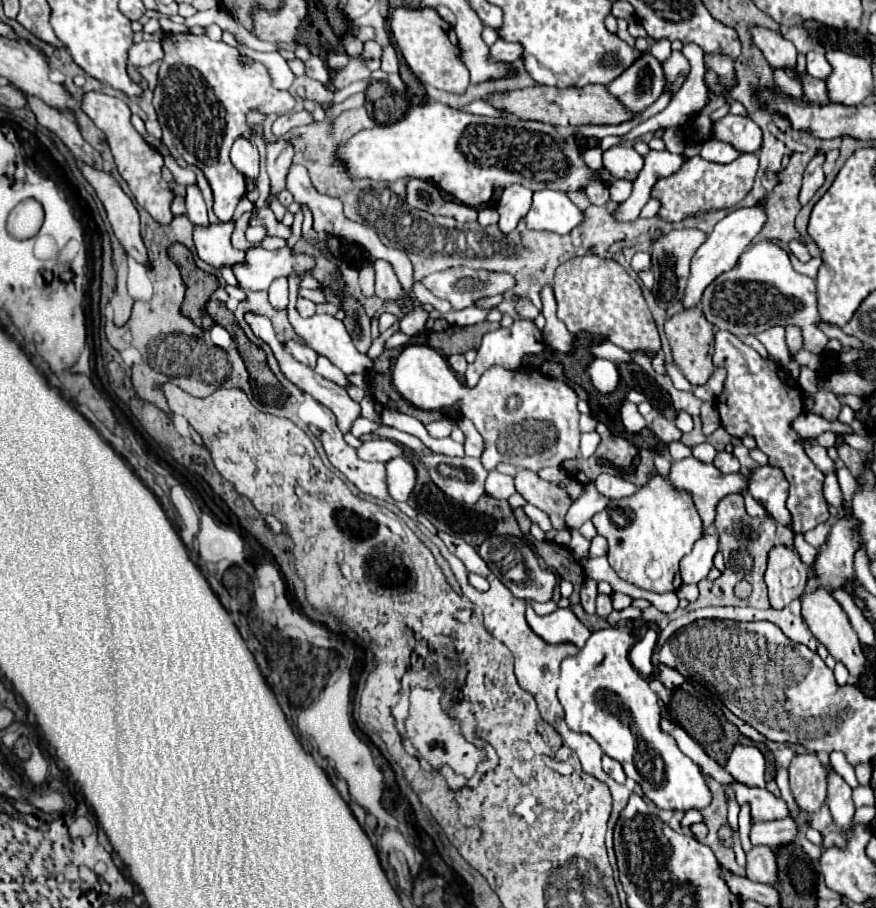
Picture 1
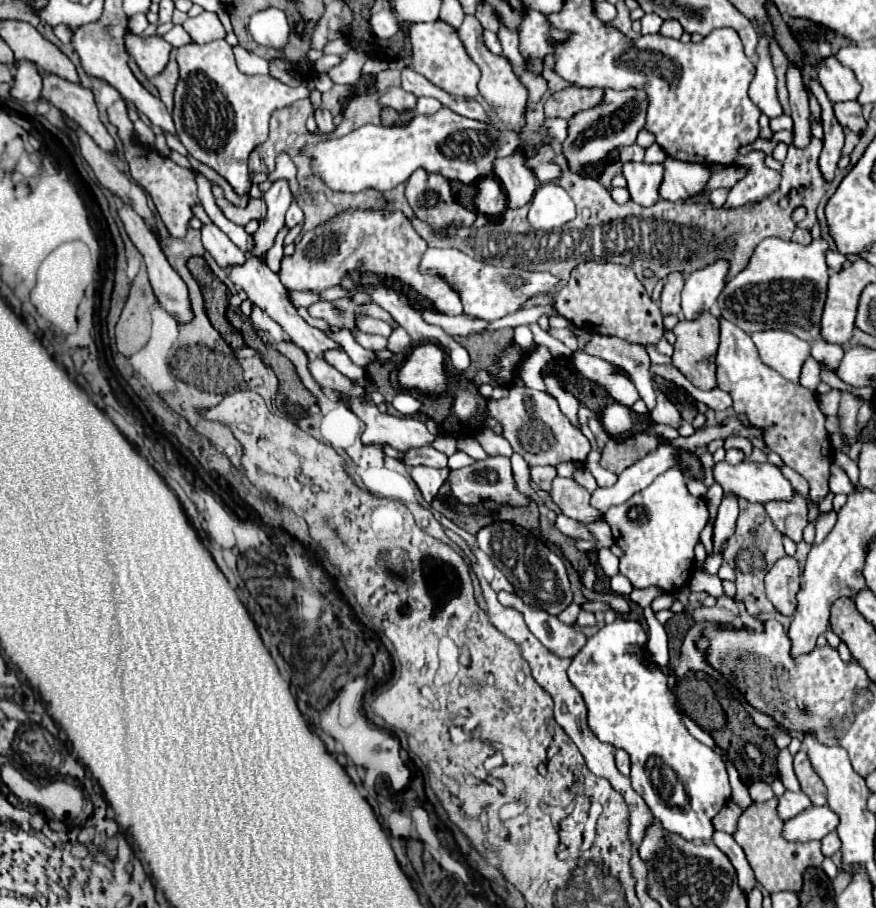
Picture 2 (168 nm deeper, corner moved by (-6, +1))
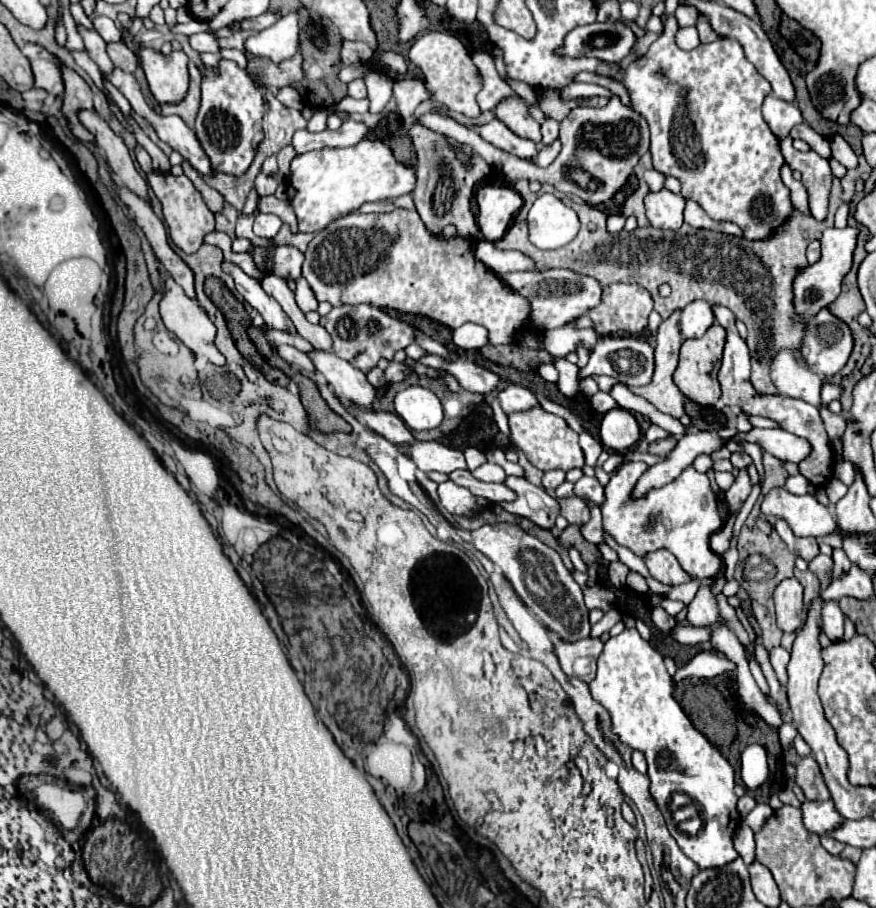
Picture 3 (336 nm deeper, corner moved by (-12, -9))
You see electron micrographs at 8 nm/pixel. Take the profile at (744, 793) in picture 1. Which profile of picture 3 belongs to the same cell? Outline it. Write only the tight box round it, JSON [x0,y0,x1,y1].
[802,800,844,834]

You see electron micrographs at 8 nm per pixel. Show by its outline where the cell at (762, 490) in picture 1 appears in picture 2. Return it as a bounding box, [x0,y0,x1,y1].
[764,492,808,542]

